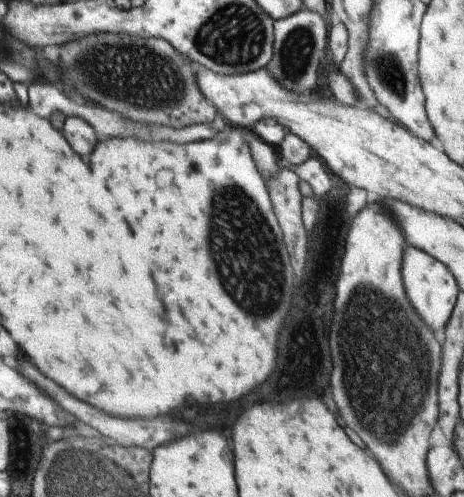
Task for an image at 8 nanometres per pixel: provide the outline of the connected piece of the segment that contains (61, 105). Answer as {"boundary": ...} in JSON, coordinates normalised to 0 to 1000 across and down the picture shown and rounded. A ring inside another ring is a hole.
{"boundary":[[[73,167],[60,175],[60,211],[73,227],[82,227],[86,235],[103,239],[112,227],[121,223],[138,223],[138,219],[151,219],[155,231],[168,231],[168,219],[172,211],[151,203],[138,187],[129,187],[116,171],[108,167]]]}

